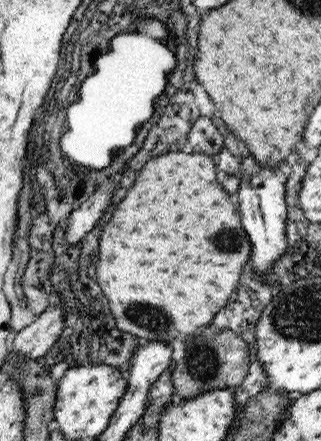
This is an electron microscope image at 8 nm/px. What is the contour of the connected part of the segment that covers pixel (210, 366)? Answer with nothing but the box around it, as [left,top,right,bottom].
[171,328,249,400]

